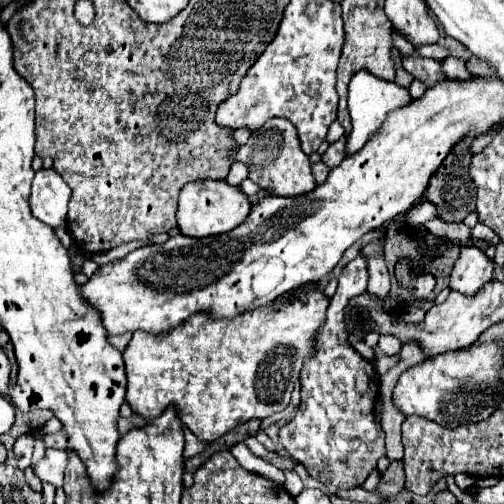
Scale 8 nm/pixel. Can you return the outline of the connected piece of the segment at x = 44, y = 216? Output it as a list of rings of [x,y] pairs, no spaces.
[[[41,169],[35,173],[31,189],[31,211],[33,215],[51,225],[65,225],[67,203],[71,199],[71,189],[55,169]]]

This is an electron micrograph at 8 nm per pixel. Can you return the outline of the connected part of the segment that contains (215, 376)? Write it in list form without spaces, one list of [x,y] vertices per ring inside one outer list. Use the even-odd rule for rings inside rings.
[[[315,287],[311,293],[299,295],[279,311],[273,307],[261,307],[257,311],[237,315],[235,319],[217,319],[217,323],[197,315],[197,319],[193,319],[189,327],[181,327],[181,331],[158,335],[135,331],[131,343],[123,351],[129,407],[145,419],[155,419],[171,405],[183,425],[189,427],[203,443],[219,439],[239,423],[265,419],[283,411],[289,405],[291,391],[299,379],[301,363],[313,353],[313,337],[325,321],[327,305],[327,297]]]

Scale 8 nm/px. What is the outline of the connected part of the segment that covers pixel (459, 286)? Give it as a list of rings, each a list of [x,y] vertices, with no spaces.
[[[475,245],[463,247],[451,271],[449,287],[463,295],[475,295],[491,279],[493,269],[495,269],[495,263],[491,263],[479,247]]]

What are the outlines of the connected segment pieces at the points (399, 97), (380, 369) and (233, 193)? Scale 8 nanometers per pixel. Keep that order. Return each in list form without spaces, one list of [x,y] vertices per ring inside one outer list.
[[[361,71],[359,75],[353,75],[351,83],[349,83],[349,113],[351,113],[351,123],[353,123],[353,131],[347,137],[347,151],[355,153],[359,151],[367,139],[379,131],[381,123],[385,121],[385,117],[397,109],[403,107],[405,103],[411,101],[409,89],[403,89],[395,83],[387,83],[383,79],[377,79],[375,75],[369,75],[367,71]]]
[[[377,345],[373,348],[373,350],[377,358],[375,369],[377,371],[378,376],[382,376],[383,374],[387,373],[389,369],[393,368],[398,363],[398,355],[389,357],[384,354],[381,354],[381,351],[378,349]]]
[[[193,181],[187,183],[179,193],[179,207],[177,207],[177,227],[181,235],[187,237],[209,237],[209,235],[221,235],[237,225],[241,225],[249,215],[251,203],[247,201],[245,193],[239,187],[231,187],[225,183],[213,183],[213,181]]]

